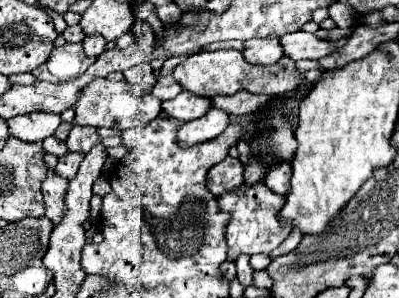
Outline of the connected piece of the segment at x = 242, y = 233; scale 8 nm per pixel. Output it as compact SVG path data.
M264 181L254 185L240 185L238 189L226 191L218 197L218 209L230 215L226 223L224 237L228 243L228 261L236 261L238 255L254 255L254 253L272 253L292 231L292 225L282 225L276 215L284 205L284 195L272 193Z

